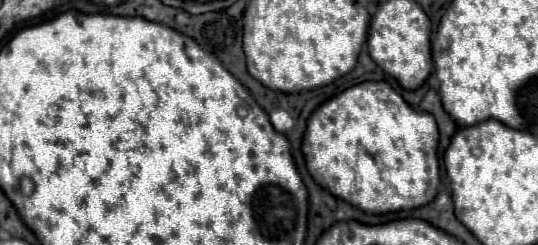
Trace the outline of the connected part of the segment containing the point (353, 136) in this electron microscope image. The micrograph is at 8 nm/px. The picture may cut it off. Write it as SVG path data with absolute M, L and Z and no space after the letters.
M362 82L322 103L308 120L302 152L312 178L336 198L366 214L414 210L438 194L438 126L432 114L412 110L388 82Z

